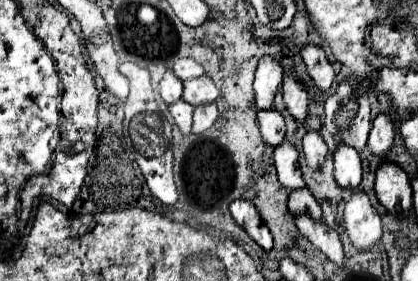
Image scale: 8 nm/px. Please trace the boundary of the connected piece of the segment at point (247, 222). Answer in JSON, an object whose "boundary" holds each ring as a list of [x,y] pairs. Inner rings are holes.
{"boundary":[[[245,199],[233,201],[231,203],[231,215],[265,251],[269,251],[273,247],[273,235],[267,229],[267,225],[263,223],[263,219],[261,219],[261,215],[253,203],[249,203]]]}

